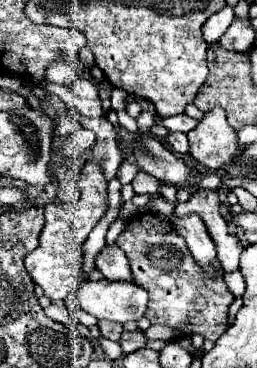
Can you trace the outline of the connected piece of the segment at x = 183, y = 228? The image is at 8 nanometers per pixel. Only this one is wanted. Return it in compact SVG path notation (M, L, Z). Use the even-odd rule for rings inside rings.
M190 213L186 217L172 217L170 223L176 229L176 233L186 239L188 249L192 251L196 263L200 263L200 267L208 275L220 275L222 277L224 275L222 271L214 271L210 267L210 261L216 257L216 245L212 241L212 237L208 235L204 221L196 213Z

